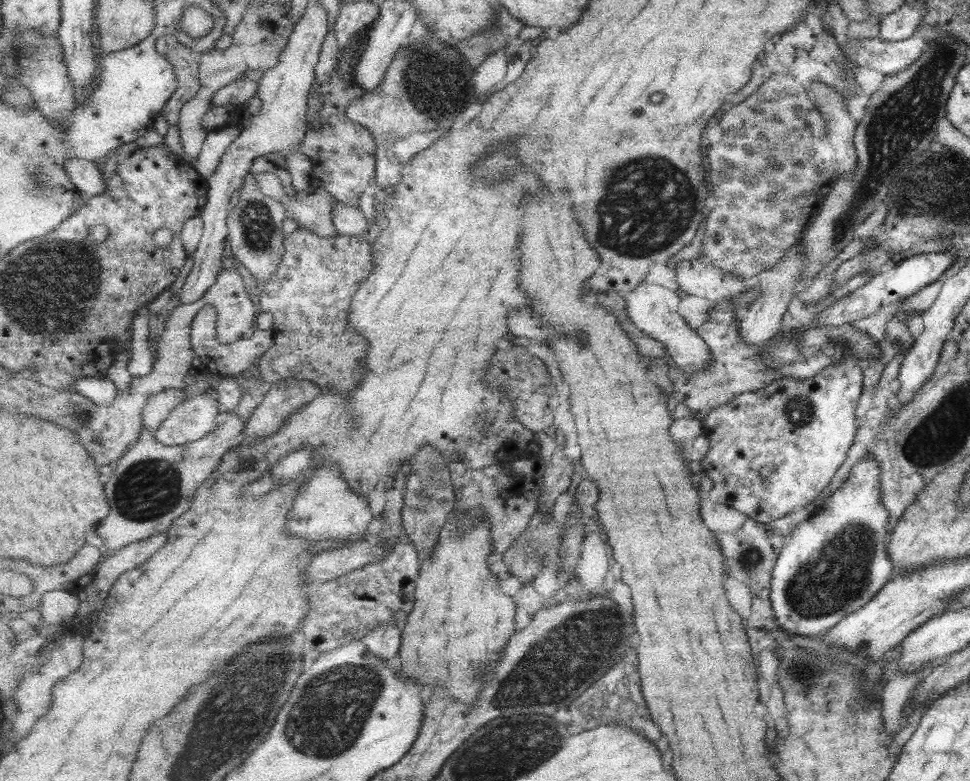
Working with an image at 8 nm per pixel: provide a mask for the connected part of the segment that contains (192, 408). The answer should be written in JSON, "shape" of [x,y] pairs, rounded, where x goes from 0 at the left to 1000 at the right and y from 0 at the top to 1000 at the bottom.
{"shape":[[[204,498],[195,502],[191,515],[176,528],[159,560],[171,571],[203,566],[224,549],[226,533],[222,504],[214,498]]]}

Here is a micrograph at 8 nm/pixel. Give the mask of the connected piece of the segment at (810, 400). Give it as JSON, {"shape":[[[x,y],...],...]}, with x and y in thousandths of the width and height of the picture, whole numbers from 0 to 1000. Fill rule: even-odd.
{"shape":[[[873,455],[865,464],[847,471],[844,478],[836,484],[822,485],[815,483],[806,483],[794,487],[785,498],[778,502],[770,502],[762,504],[754,513],[733,525],[727,538],[723,540],[724,556],[729,562],[731,576],[723,592],[723,597],[719,602],[714,602],[714,615],[719,617],[723,612],[723,607],[727,607],[733,613],[733,626],[728,630],[731,640],[735,643],[753,648],[758,653],[767,658],[770,665],[781,667],[782,670],[792,670],[795,666],[800,666],[809,661],[818,653],[824,653],[826,649],[834,645],[847,627],[853,622],[857,611],[862,606],[862,602],[869,593],[873,579],[877,572],[880,562],[880,556],[884,548],[884,535],[881,534],[881,522],[885,517],[886,507],[889,502],[889,474],[885,467],[885,461],[877,455]]]}

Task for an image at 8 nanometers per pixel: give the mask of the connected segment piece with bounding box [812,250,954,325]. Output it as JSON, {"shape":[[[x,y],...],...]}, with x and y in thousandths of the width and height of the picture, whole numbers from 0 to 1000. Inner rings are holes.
{"shape":[[[976,320],[970,323],[949,324],[927,333],[927,335],[921,341],[911,342],[906,351],[902,351],[898,353],[898,356],[888,360],[886,362],[886,369],[878,371],[873,379],[864,382],[857,393],[851,393],[847,398],[839,401],[837,405],[837,412],[861,416],[878,414],[879,411],[902,402],[902,399],[904,399],[906,394],[910,394],[910,392],[921,392],[921,394],[923,394],[921,402],[923,402],[925,393],[930,391],[930,387],[934,380],[943,376],[943,374],[952,369],[952,366],[964,361],[968,353],[975,351],[979,338],[981,338],[981,330],[984,330],[984,323]]]}

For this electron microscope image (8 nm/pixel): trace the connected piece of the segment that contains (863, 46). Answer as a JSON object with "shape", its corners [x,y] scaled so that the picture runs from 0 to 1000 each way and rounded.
{"shape":[[[901,46],[900,49],[896,49],[896,51],[875,54],[873,60],[875,60],[875,68],[877,68],[876,74],[885,85],[897,87],[909,96],[918,96],[934,88],[941,78],[945,78],[947,72],[952,69],[952,64],[956,61],[956,52],[951,47],[937,47],[927,54],[910,54],[908,47]]]}

